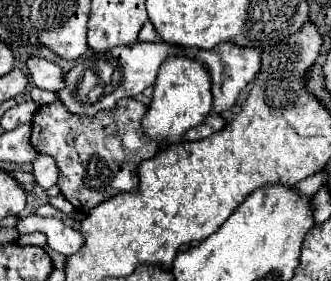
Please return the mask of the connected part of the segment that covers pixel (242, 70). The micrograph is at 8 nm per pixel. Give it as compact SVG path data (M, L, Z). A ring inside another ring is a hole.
M224 43L222 47L214 47L210 51L198 51L194 59L208 69L208 75L212 81L212 95L214 95L214 103L212 103L214 113L222 113L222 111L234 107L240 93L246 89L246 85L256 77L256 73L262 67L260 49L242 49L242 47L234 47L230 43Z

